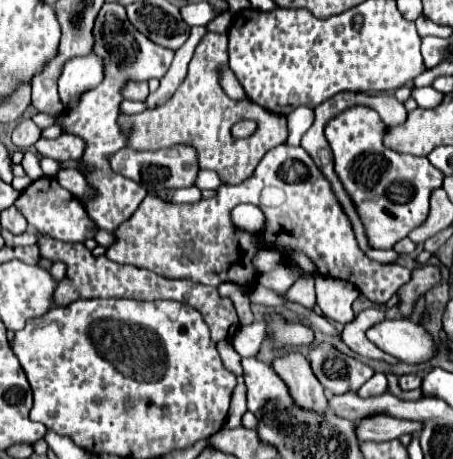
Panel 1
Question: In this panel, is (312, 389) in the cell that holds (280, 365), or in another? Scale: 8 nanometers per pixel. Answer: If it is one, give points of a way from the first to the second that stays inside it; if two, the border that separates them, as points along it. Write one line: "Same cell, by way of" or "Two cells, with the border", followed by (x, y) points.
Same cell, by way of (296, 374)

